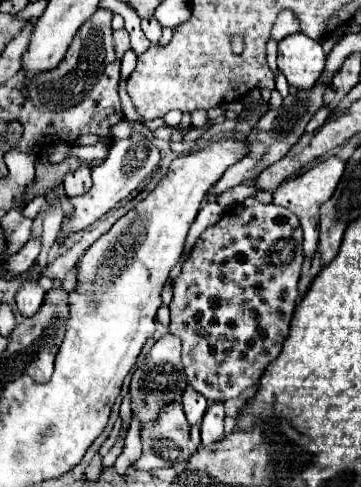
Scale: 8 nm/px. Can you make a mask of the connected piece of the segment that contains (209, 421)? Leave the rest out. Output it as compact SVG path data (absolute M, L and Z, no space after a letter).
M211 404L203 416L203 422L201 422L201 440L203 440L203 446L213 446L217 444L219 440L225 438L225 432L223 432L223 418L225 418L225 412L223 412L223 404Z

